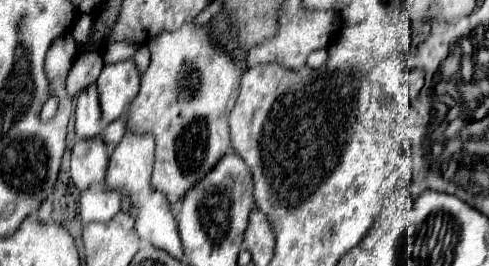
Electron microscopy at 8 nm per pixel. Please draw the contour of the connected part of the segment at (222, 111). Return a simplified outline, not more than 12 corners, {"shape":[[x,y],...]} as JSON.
{"shape":[[204,27],[162,33],[126,131],[154,135],[172,209],[230,149],[240,69]]}

